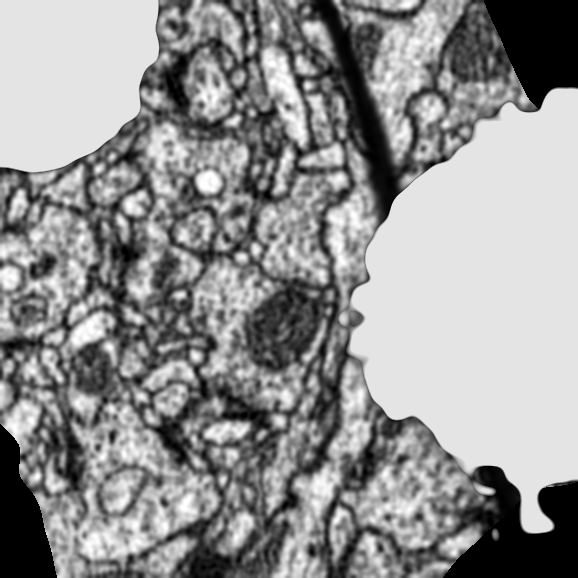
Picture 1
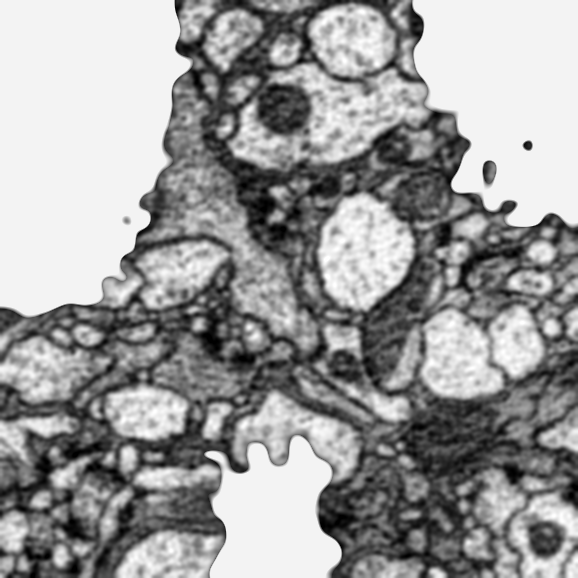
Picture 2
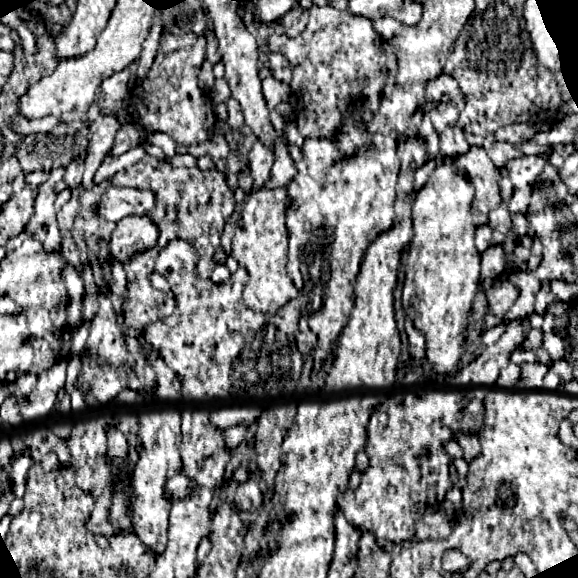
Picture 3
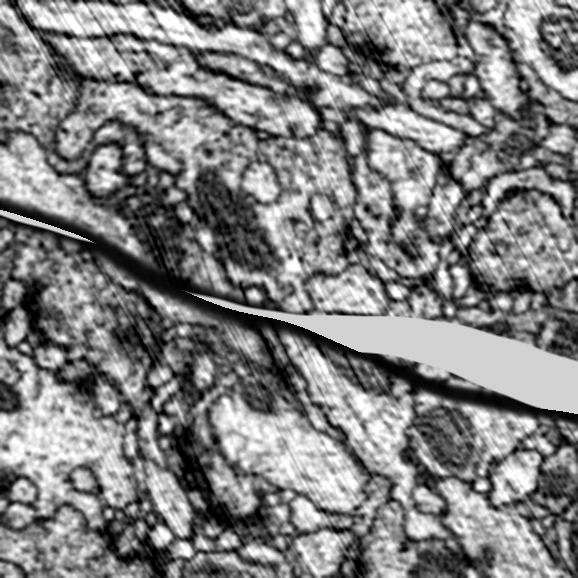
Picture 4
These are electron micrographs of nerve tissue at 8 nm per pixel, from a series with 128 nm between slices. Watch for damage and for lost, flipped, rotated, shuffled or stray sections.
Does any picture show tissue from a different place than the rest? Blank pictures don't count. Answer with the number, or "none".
2

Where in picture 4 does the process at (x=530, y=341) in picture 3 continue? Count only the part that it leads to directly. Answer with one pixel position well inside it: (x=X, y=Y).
(x=138, y=467)

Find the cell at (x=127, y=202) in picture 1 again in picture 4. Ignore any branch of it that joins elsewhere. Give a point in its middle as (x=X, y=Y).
(x=413, y=174)

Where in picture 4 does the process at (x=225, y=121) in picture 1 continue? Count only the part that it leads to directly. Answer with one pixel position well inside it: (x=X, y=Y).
(x=462, y=275)

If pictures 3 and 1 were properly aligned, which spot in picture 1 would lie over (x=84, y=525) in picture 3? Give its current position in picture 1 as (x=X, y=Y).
(x=84, y=536)

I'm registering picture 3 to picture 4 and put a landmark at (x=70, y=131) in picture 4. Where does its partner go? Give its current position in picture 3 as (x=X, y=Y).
(x=227, y=540)

